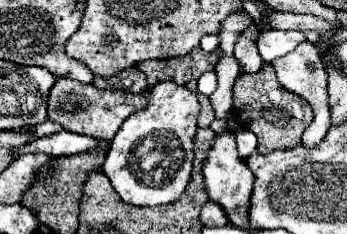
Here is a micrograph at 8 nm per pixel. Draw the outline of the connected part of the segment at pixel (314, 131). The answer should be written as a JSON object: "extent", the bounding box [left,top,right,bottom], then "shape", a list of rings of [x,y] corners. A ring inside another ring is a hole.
{"extent":[271,42,329,148],"shape":[[[303,42],[299,44],[293,52],[289,52],[287,56],[281,56],[281,58],[275,58],[271,62],[273,70],[275,70],[275,76],[277,76],[277,82],[281,84],[281,88],[293,92],[293,94],[299,94],[301,98],[305,98],[313,112],[315,112],[315,118],[313,122],[309,124],[309,128],[305,130],[305,134],[301,136],[301,146],[305,148],[315,148],[327,134],[329,126],[329,106],[327,106],[327,72],[323,68],[323,62],[319,62],[319,54],[315,54],[315,46],[311,46],[309,42]]]}

